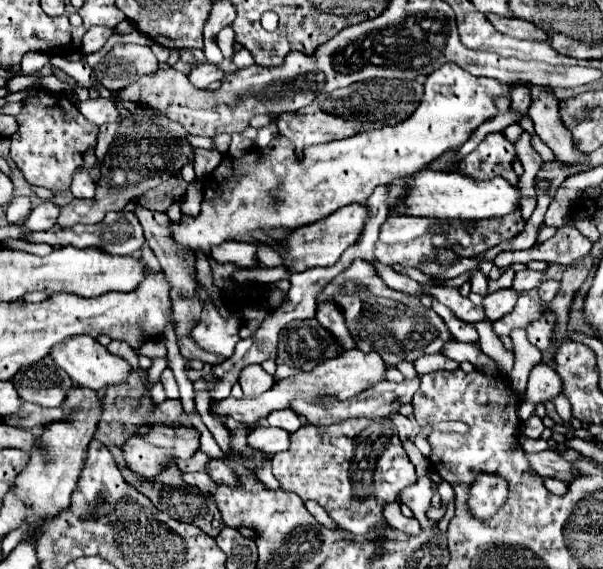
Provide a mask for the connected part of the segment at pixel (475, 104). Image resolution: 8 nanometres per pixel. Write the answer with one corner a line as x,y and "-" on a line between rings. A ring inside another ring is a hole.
445,64
433,74
427,76
425,82
425,94
415,110
415,114
397,126
383,126
377,130
367,130
351,138
333,140
327,144
315,144
307,146
303,150
303,160
295,156
295,146
285,136
275,136
267,148
253,148
243,158
225,158
219,168
211,174
211,178
203,186
203,204
201,214
197,218
183,216
179,224
171,224
173,238
179,244
187,244
193,250
203,248
209,252
211,246
223,244
227,240
237,240
247,232
261,232
261,230
293,230
311,222
317,222
335,210
349,206
349,204
365,204
367,198
373,194
375,186
387,186
397,176
407,176
413,172
419,172
425,168
425,164
431,164
437,160
437,156
443,156
449,152
449,148
459,148
465,144
471,134
481,126
485,120
497,114
493,96
509,96
511,86
501,84
493,78
473,76
459,68
457,64

